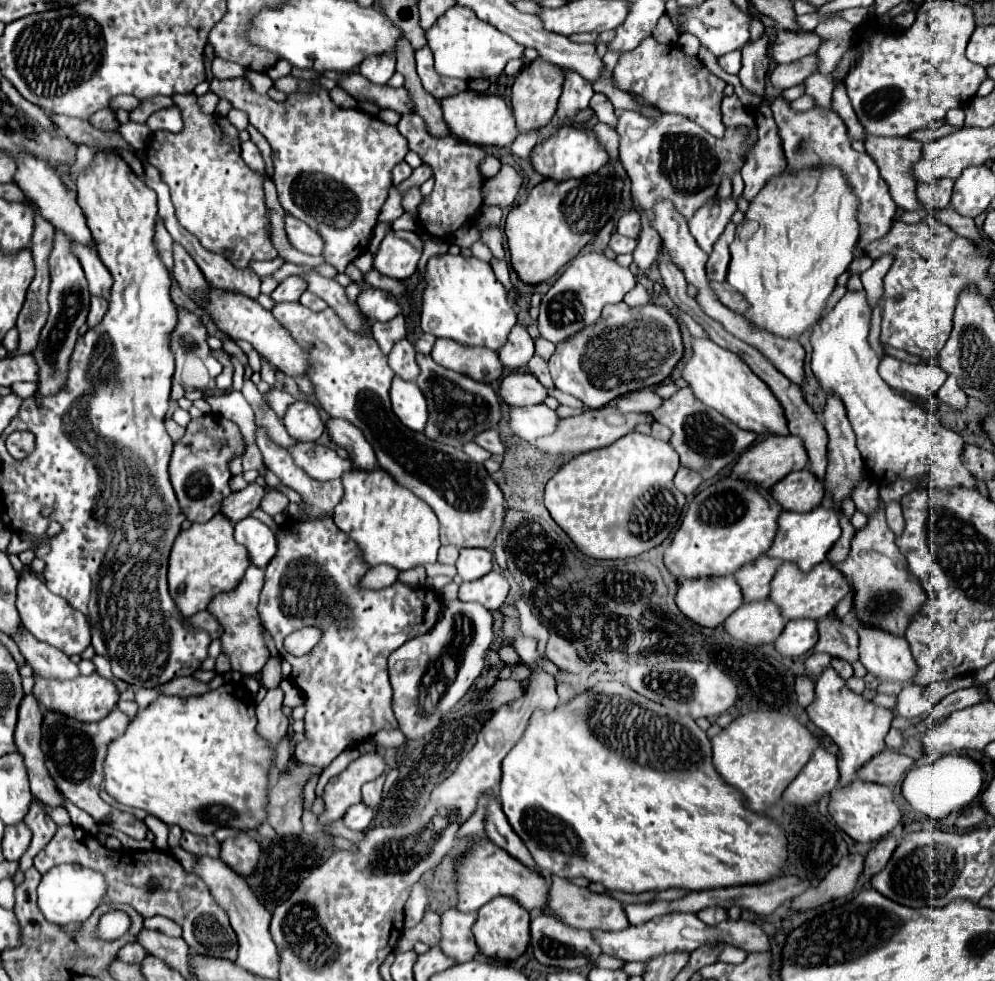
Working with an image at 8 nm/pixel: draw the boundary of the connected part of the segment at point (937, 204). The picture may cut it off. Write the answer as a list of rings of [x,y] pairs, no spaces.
[[[941,179],[937,183],[919,183],[917,185],[917,197],[921,205],[927,211],[937,211],[951,207],[951,191],[953,191],[953,179]]]

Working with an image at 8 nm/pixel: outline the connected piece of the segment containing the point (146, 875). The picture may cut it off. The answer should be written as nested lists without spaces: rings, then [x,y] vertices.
[[[63,825],[47,843],[41,855],[33,859],[37,871],[47,873],[53,865],[79,863],[93,871],[101,871],[109,883],[109,891],[101,903],[127,903],[143,917],[163,915],[177,921],[183,927],[183,939],[189,949],[209,957],[237,959],[237,937],[229,925],[229,917],[211,897],[207,885],[193,873],[185,873],[181,863],[167,851],[131,851],[131,849],[107,849],[95,841],[93,835],[75,827]]]

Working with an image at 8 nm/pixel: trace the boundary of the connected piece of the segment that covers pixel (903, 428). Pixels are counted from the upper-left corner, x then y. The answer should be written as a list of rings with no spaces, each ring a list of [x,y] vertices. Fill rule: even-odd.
[[[849,291],[839,299],[839,303],[827,311],[813,327],[811,333],[811,345],[813,345],[813,359],[811,369],[815,377],[819,379],[821,387],[833,395],[837,395],[847,409],[847,417],[853,425],[853,431],[857,435],[857,449],[865,461],[865,467],[871,471],[873,477],[885,481],[897,481],[897,479],[913,479],[921,477],[925,473],[931,473],[931,481],[923,481],[935,489],[951,489],[955,485],[963,487],[975,487],[973,475],[963,467],[961,453],[965,447],[965,441],[955,431],[943,427],[935,417],[925,413],[919,405],[907,401],[903,395],[895,393],[877,371],[877,365],[881,357],[869,347],[867,335],[869,335],[869,321],[871,321],[871,309],[865,301],[865,291]]]

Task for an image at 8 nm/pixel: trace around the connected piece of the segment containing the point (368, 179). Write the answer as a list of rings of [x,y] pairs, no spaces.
[[[291,69],[291,75],[303,81],[311,81],[313,89],[309,93],[291,93],[285,101],[277,103],[267,95],[257,93],[245,77],[235,79],[215,79],[211,83],[211,91],[217,93],[221,99],[229,99],[235,109],[241,109],[249,115],[249,123],[269,141],[271,145],[271,159],[273,159],[273,183],[279,193],[279,203],[283,209],[305,221],[311,229],[315,229],[323,241],[323,259],[325,263],[333,265],[339,273],[359,255],[363,255],[369,247],[369,239],[373,227],[377,223],[379,211],[389,195],[393,185],[391,169],[403,161],[407,155],[407,139],[397,131],[397,127],[379,121],[377,117],[361,111],[361,109],[343,109],[337,107],[329,91],[319,85],[317,71],[297,71]]]

